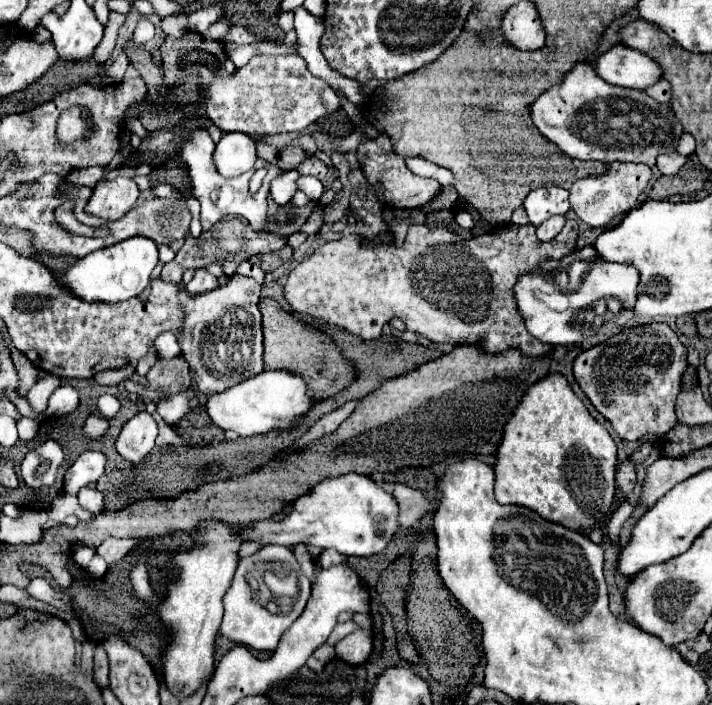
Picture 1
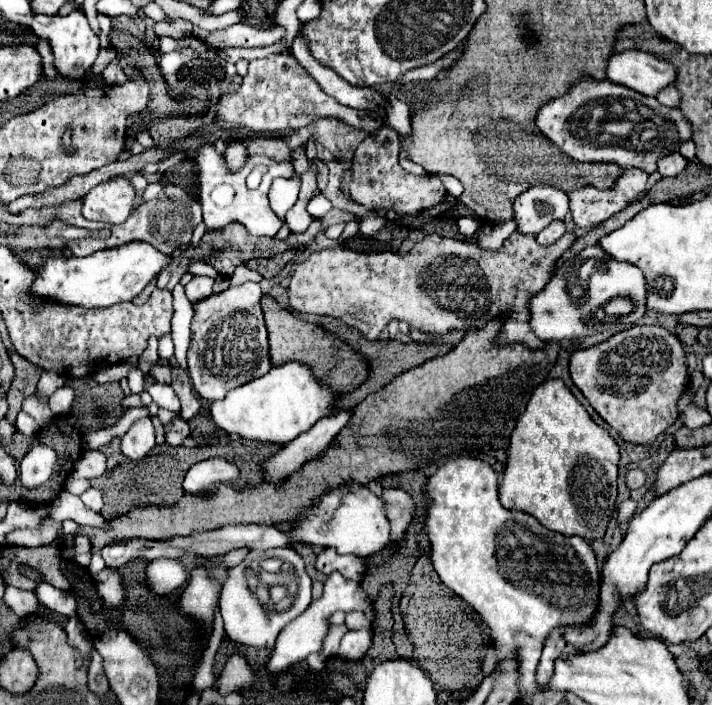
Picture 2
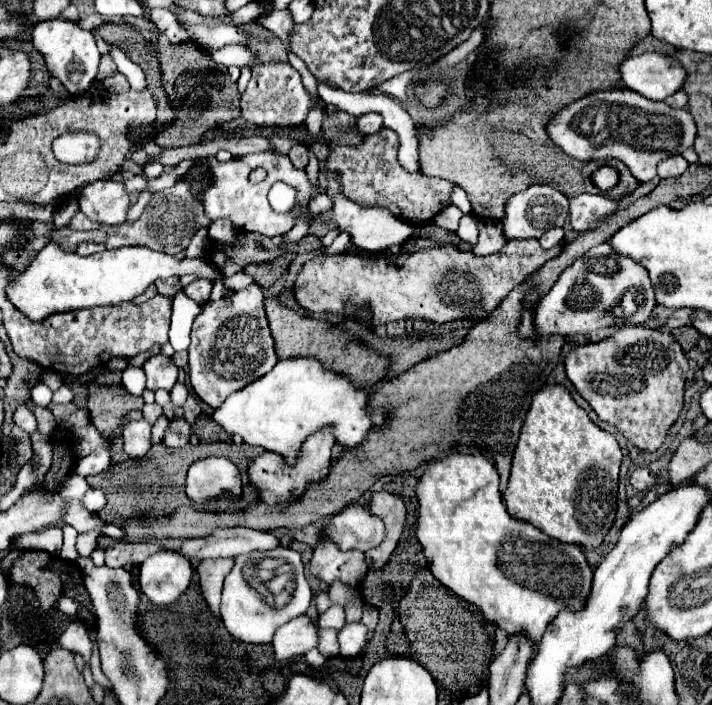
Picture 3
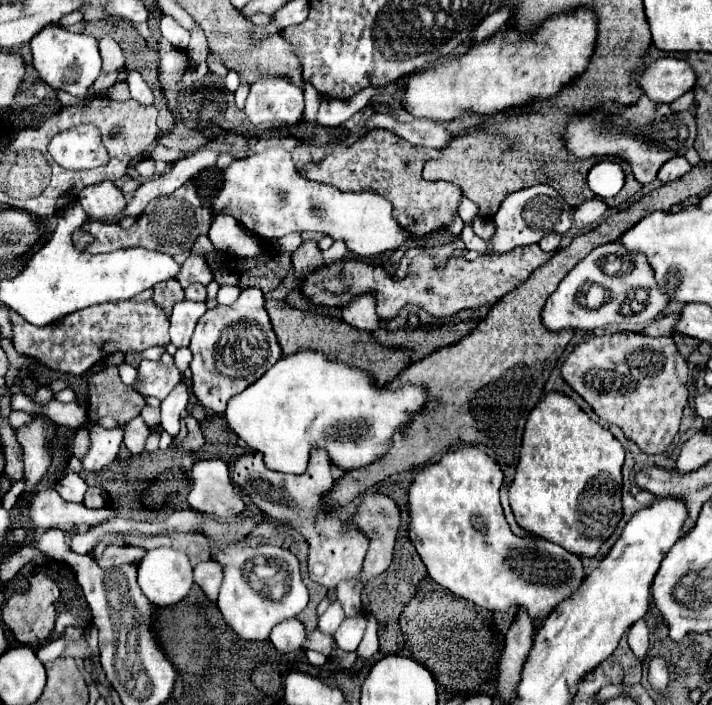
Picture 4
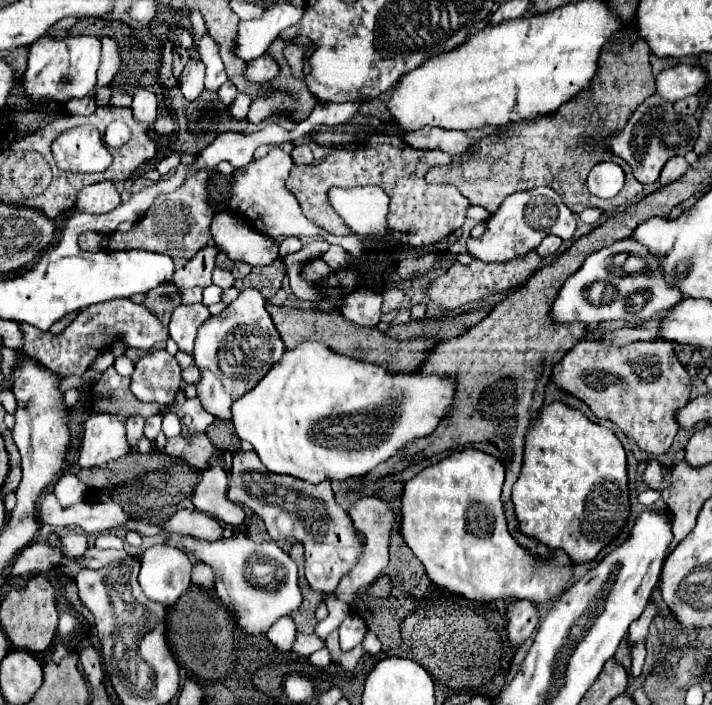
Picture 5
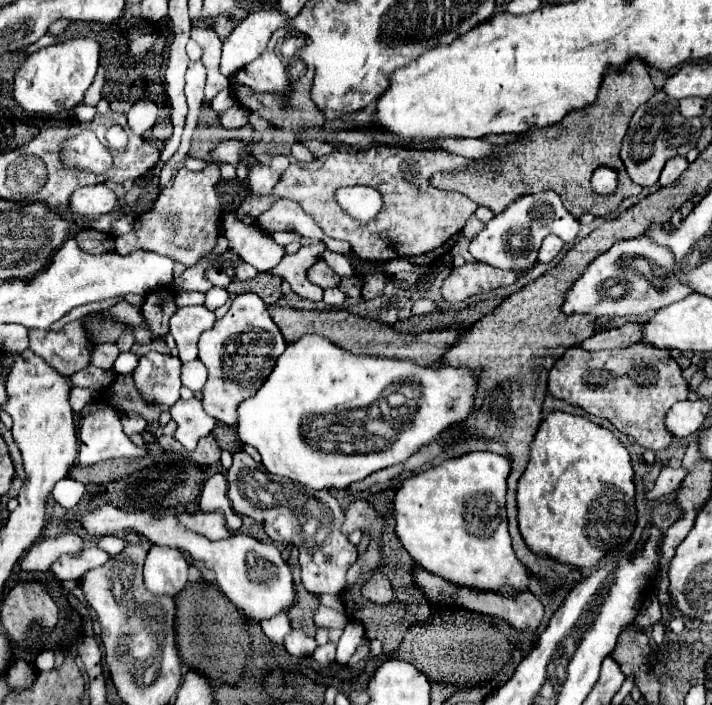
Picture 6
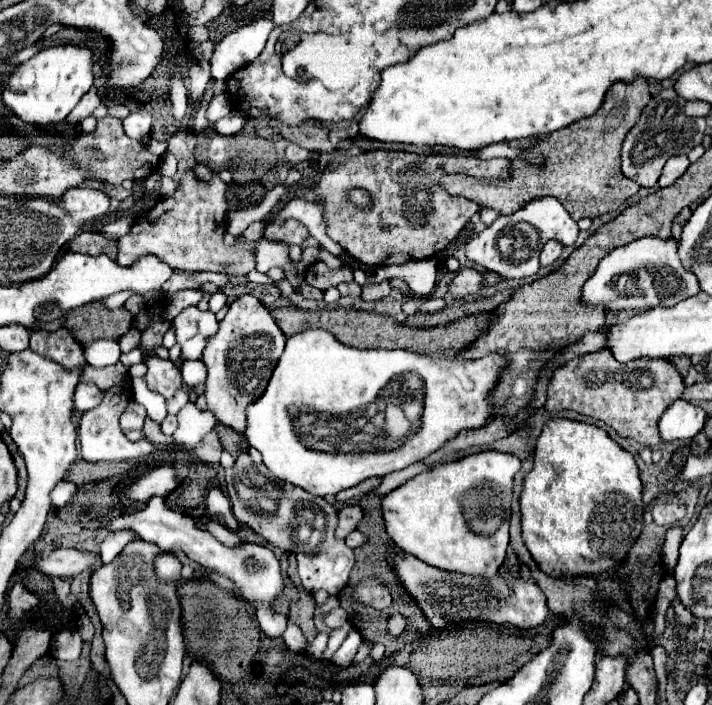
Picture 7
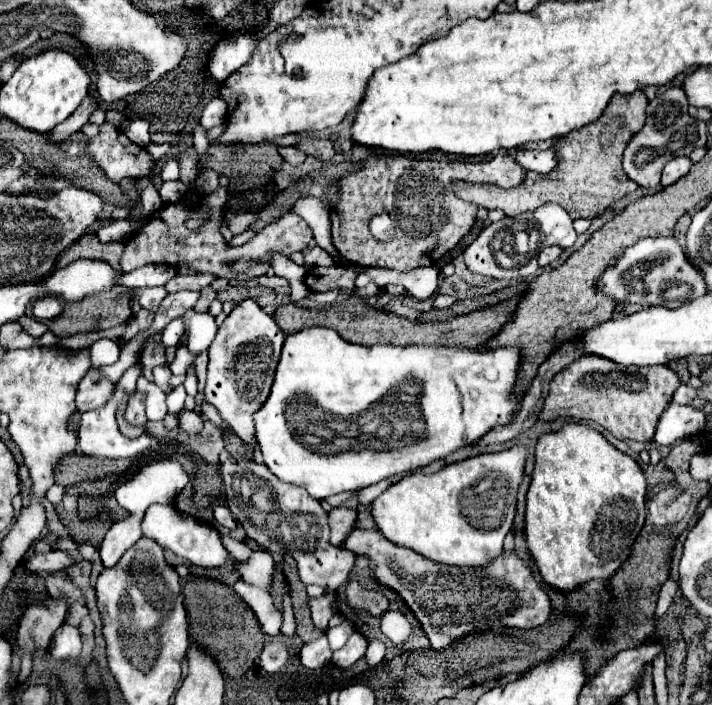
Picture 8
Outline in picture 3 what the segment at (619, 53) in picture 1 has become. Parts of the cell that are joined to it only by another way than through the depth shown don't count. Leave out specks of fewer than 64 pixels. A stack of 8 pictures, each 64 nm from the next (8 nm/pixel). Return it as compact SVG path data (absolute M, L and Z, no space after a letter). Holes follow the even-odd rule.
M656 52L626 56L626 60L620 62L618 72L626 88L650 100L664 100L674 94L682 88L686 78L686 72L678 60Z

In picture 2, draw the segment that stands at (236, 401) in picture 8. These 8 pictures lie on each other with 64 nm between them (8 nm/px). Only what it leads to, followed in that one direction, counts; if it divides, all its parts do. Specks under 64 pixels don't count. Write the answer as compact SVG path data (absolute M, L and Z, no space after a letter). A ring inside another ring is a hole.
M244 282L240 286L230 286L220 294L212 294L200 302L194 302L192 308L196 308L196 312L192 318L192 340L188 348L188 374L192 378L194 390L208 402L224 398L228 390L242 386L254 378L260 378L272 368L268 358L268 334L266 334L264 316L260 310L262 296L264 294L260 284Z

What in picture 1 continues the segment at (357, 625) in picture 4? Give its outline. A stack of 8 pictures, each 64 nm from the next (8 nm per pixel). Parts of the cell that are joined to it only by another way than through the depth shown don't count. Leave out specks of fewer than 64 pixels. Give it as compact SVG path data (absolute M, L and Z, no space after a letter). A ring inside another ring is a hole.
M360 630L342 638L336 644L336 654L348 664L364 664L370 658L372 648L374 648L372 636L366 630Z

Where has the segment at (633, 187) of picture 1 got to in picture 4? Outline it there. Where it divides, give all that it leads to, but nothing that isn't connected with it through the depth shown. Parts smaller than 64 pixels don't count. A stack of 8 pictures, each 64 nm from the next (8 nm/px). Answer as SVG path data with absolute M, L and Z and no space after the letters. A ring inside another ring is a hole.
M590 198L590 200L584 200L580 206L576 206L572 216L574 216L576 226L582 230L582 228L588 228L594 220L600 220L602 216L606 216L608 212L610 212L610 208L604 200Z

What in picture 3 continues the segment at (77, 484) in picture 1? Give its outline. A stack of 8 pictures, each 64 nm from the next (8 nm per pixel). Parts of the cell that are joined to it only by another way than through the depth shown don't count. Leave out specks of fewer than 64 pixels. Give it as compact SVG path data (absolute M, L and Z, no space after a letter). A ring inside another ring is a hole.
M108 450L92 452L92 454L78 460L76 474L78 476L94 476L94 474L100 474L102 470L106 470L108 464L110 464L110 452Z

